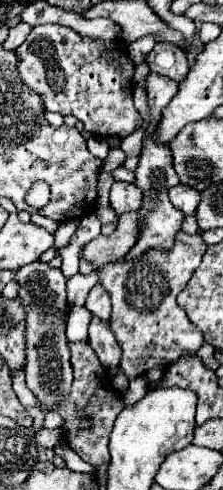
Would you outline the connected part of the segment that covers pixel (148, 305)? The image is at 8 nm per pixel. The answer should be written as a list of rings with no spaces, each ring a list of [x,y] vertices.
[[[179,231],[169,253],[147,251],[139,259],[131,259],[131,263],[109,263],[99,269],[99,283],[109,291],[113,303],[109,325],[123,351],[119,369],[129,381],[145,375],[153,367],[171,365],[181,351],[197,351],[201,347],[201,331],[187,319],[187,313],[177,305],[175,297],[199,267],[205,249],[207,245],[199,233],[187,235]]]

